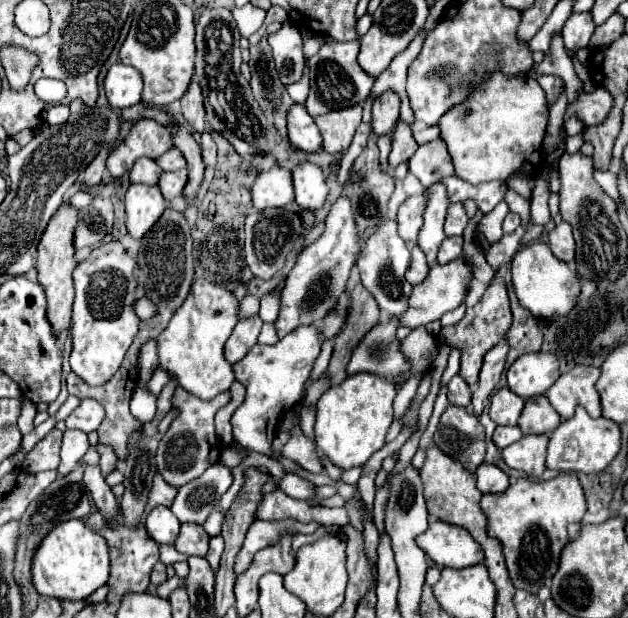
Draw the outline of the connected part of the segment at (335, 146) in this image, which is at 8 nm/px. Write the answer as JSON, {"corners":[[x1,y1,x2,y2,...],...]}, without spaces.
{"corners":[[356,104,346,110,334,110,334,112,328,112,326,116,316,116,314,122,320,128,320,134,324,138,322,142,324,150,330,154,336,154,350,146,352,136,358,124,362,122,362,106]]}

